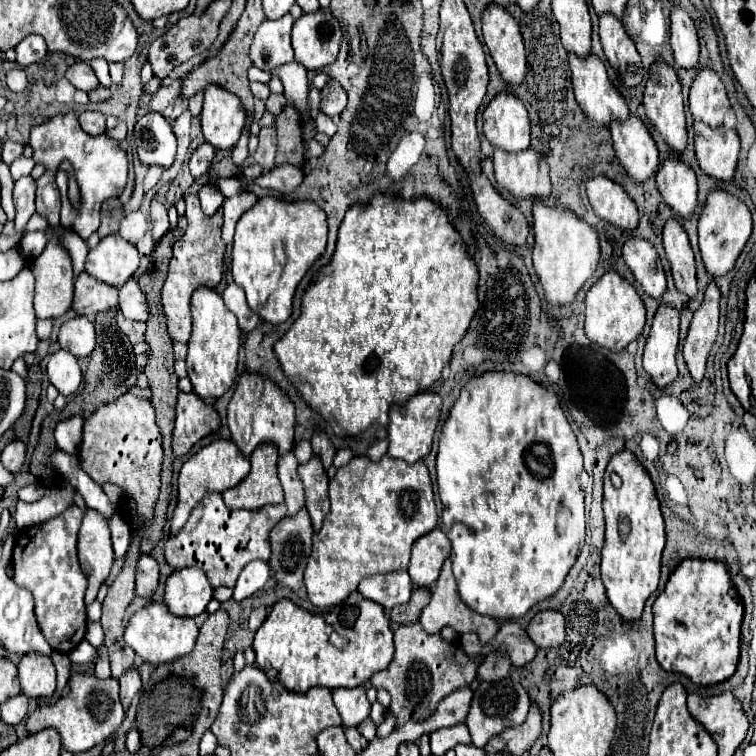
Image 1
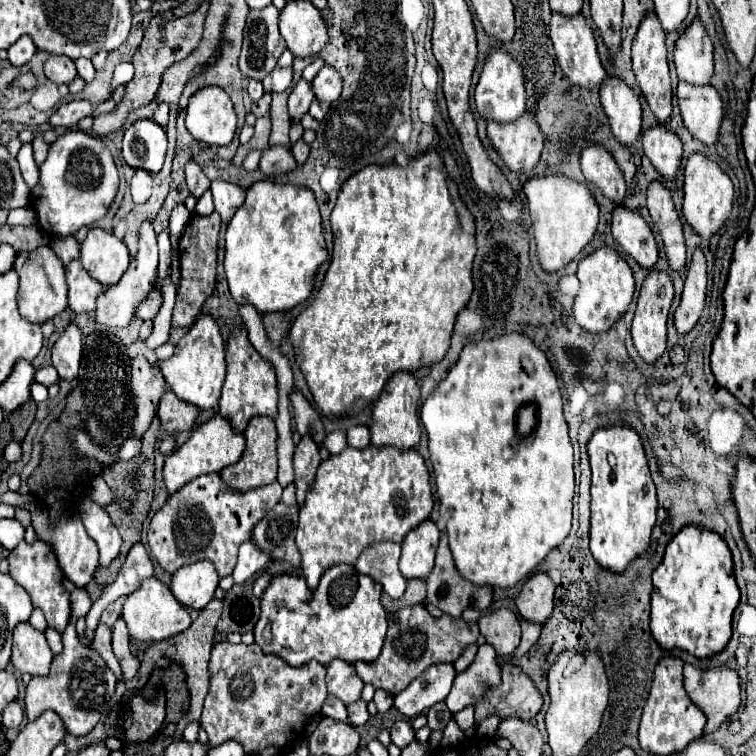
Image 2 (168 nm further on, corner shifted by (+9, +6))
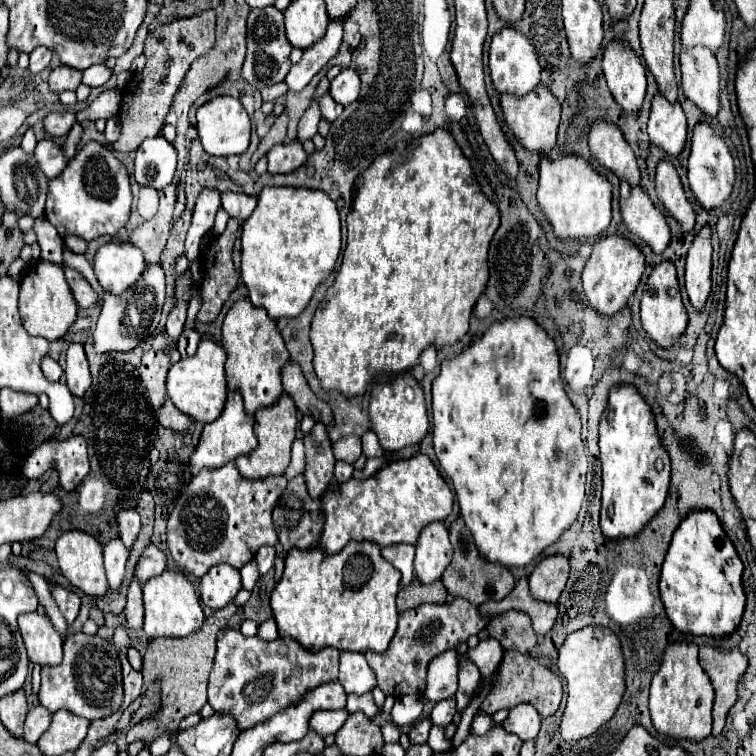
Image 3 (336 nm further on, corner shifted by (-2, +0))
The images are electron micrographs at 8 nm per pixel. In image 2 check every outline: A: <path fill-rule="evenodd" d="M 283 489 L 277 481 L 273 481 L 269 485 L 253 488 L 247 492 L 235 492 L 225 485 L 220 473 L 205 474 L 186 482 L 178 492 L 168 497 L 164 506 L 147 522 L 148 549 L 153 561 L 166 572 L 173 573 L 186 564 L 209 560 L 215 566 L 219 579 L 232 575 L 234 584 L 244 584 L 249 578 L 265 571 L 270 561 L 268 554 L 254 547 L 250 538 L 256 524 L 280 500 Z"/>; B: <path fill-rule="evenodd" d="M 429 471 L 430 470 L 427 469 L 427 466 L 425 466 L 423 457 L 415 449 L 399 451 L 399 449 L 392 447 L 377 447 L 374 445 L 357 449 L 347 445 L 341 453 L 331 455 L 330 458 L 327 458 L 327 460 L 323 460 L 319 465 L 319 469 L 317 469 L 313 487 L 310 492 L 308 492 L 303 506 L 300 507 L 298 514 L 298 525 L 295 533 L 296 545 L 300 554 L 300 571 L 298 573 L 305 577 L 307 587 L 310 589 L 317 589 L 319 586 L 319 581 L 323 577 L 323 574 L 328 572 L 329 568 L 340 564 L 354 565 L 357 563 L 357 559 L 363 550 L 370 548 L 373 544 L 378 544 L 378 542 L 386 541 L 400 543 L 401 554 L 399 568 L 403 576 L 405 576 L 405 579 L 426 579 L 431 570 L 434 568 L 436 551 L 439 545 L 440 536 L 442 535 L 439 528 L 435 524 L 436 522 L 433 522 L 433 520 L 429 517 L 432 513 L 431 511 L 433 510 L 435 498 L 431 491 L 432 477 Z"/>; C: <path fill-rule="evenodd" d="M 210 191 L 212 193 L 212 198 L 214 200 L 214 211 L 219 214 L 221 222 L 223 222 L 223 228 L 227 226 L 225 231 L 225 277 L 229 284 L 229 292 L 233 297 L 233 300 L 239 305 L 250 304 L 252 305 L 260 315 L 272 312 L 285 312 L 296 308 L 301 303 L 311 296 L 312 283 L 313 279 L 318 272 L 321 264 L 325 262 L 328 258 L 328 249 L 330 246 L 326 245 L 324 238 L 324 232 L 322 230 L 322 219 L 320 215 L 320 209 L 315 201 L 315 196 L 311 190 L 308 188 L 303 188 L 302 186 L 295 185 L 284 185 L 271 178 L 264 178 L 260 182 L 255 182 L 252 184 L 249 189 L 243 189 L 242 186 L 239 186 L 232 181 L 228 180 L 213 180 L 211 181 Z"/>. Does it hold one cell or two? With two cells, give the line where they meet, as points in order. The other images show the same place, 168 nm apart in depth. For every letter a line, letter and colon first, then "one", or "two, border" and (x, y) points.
A: two, border (249, 541), (246, 540), (238, 548), (232, 574)
B: two, border (429, 519), (424, 519), (416, 525), (400, 543)
C: two, border (246, 189), (241, 205), (234, 212), (227, 225)

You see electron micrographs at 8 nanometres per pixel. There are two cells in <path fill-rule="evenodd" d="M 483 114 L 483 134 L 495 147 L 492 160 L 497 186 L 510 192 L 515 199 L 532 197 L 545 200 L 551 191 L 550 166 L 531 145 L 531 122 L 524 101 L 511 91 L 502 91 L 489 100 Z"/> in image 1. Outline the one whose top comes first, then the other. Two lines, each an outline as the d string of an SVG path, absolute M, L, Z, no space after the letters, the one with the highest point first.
M511 91L495 94L483 111L484 136L495 148L510 153L531 145L531 122L524 101Z
M532 145L517 153L495 148L493 154L495 182L512 197L545 200L550 195L550 166Z

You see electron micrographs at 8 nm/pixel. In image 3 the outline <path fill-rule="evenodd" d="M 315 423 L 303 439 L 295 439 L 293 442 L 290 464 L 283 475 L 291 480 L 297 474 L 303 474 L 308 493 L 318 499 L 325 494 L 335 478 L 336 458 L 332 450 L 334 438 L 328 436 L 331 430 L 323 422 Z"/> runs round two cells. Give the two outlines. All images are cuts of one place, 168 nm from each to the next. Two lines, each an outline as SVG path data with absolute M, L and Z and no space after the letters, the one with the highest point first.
M315 422L314 428L304 435L303 446L305 448L305 469L303 476L305 477L308 493L312 498L321 498L321 495L325 494L328 487L331 486L331 481L334 477L334 467L336 464L336 458L332 450L332 443L334 438L328 436L331 430L327 429L323 422Z
M295 439L291 449L290 464L284 470L284 477L287 480L295 478L297 474L303 474L305 469L305 448L303 439Z

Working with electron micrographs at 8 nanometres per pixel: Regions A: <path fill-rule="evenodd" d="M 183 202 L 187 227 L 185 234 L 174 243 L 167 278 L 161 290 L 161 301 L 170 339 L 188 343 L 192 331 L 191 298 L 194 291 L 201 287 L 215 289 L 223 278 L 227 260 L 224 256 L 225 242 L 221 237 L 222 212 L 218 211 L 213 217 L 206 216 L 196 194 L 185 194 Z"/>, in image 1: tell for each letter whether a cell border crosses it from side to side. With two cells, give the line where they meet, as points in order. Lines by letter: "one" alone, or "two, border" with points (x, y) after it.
A: one

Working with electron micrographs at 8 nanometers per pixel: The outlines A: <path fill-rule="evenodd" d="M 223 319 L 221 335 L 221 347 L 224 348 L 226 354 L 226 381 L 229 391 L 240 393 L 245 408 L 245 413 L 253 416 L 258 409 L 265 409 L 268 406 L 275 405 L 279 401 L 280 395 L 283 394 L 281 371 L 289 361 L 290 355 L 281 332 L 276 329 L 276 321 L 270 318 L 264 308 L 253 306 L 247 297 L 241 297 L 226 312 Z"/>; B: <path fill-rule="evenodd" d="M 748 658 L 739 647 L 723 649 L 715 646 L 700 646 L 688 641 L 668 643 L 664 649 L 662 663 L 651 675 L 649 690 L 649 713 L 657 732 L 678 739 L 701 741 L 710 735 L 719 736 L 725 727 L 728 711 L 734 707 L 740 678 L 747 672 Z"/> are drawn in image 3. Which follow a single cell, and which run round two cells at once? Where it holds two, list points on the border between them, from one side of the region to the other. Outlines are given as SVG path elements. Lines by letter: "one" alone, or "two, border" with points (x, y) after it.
A: one
B: two, border (699, 648), (698, 662), (713, 689), (711, 734)

